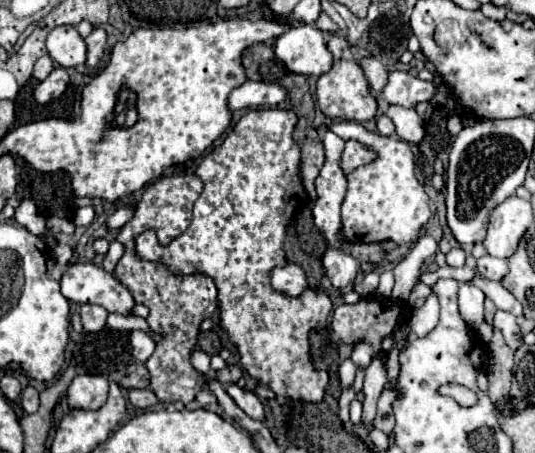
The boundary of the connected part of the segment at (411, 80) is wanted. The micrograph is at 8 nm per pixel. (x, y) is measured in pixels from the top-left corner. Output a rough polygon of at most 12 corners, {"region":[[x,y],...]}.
{"region":[[391,71],[381,97],[415,107],[431,101],[437,87],[407,71]]}

